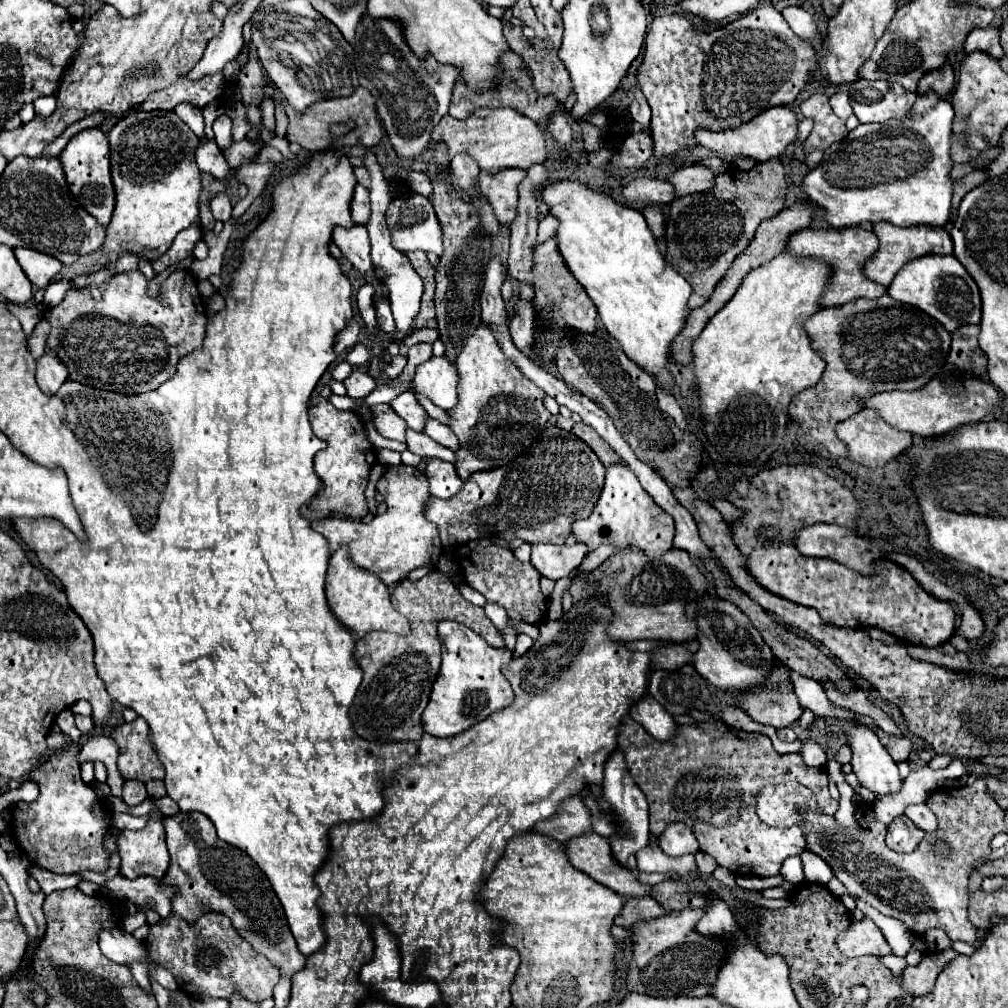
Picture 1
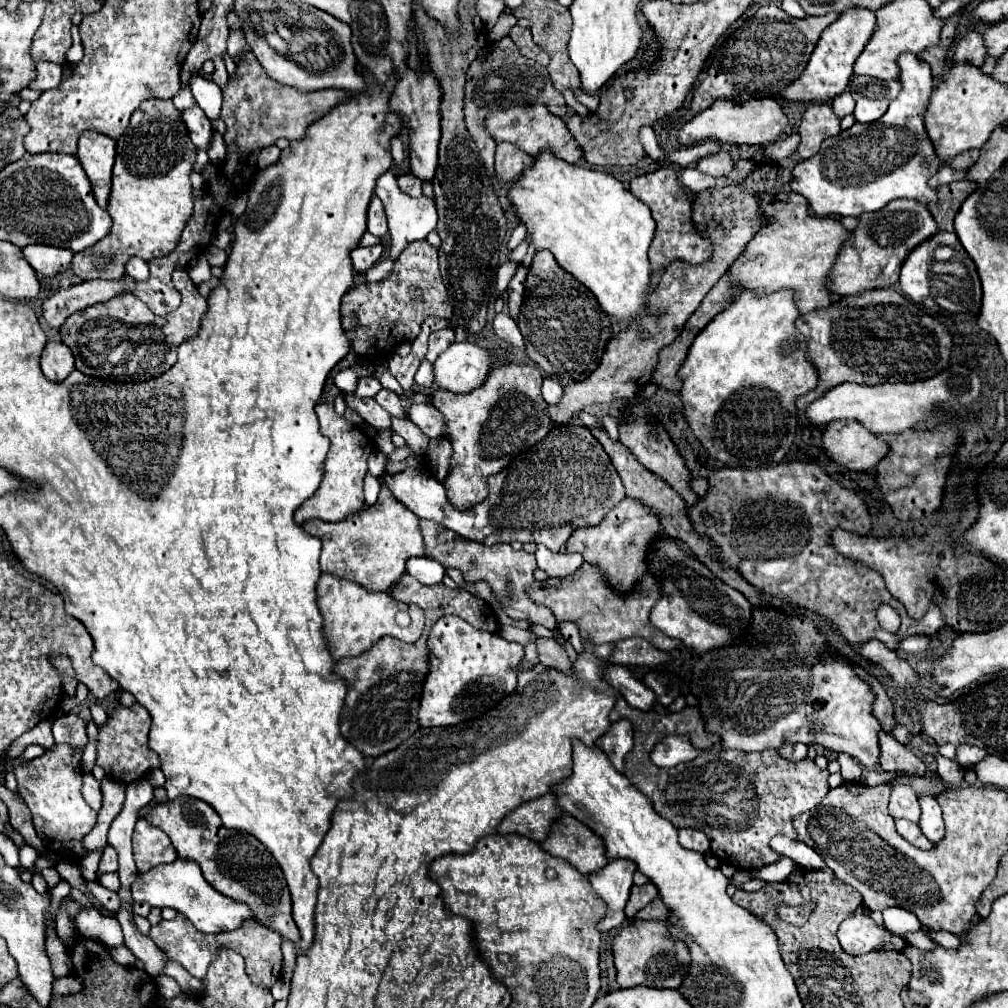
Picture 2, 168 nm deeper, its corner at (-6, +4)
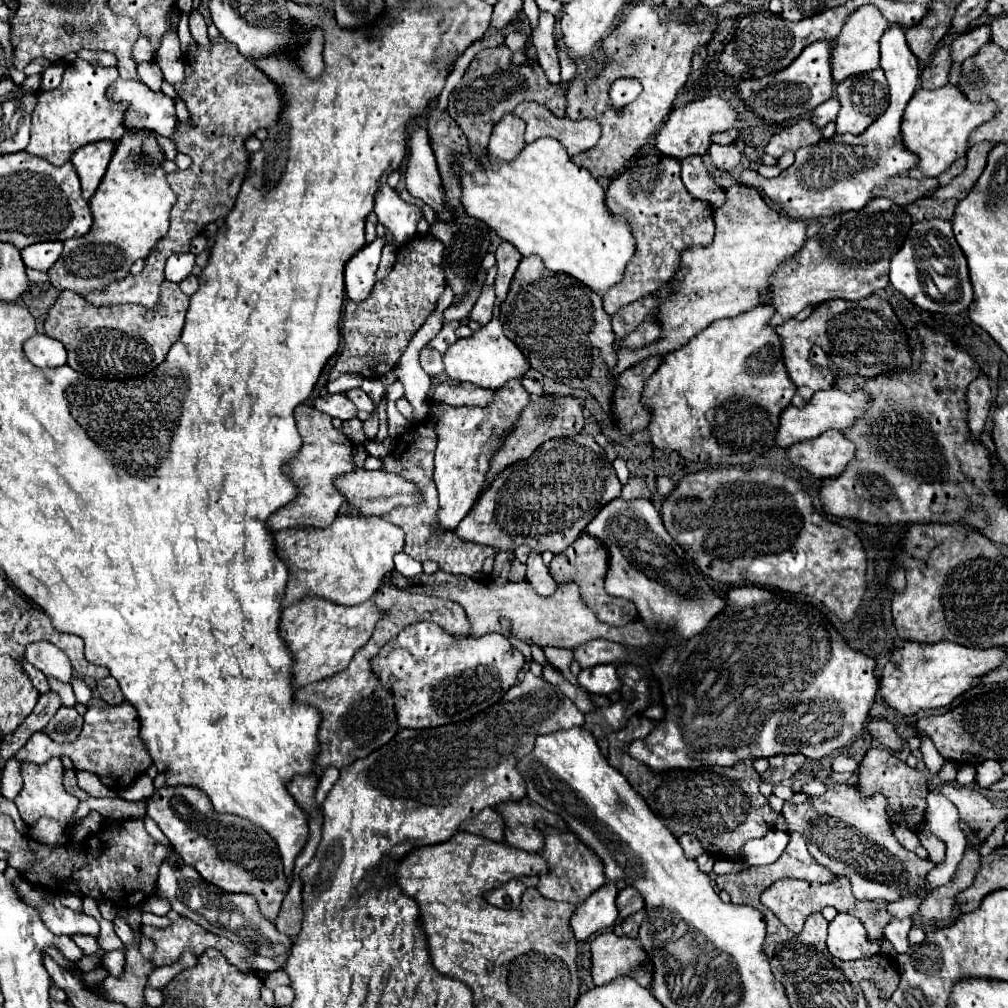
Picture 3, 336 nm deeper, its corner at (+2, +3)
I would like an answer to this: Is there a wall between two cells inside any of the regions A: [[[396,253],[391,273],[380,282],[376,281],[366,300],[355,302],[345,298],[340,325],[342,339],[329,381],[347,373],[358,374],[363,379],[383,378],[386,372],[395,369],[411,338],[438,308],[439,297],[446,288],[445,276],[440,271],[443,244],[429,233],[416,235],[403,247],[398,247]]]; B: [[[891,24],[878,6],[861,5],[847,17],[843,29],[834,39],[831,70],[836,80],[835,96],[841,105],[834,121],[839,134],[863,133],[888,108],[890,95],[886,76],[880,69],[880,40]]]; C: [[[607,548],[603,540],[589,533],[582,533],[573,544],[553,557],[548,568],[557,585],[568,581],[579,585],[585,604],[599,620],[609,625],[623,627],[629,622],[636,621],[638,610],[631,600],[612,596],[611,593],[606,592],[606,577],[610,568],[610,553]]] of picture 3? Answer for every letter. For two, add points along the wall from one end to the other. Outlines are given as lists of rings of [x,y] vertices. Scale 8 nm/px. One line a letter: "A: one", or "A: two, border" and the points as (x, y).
A: one
B: two, border (879, 69), (851, 75), (836, 83)
C: one

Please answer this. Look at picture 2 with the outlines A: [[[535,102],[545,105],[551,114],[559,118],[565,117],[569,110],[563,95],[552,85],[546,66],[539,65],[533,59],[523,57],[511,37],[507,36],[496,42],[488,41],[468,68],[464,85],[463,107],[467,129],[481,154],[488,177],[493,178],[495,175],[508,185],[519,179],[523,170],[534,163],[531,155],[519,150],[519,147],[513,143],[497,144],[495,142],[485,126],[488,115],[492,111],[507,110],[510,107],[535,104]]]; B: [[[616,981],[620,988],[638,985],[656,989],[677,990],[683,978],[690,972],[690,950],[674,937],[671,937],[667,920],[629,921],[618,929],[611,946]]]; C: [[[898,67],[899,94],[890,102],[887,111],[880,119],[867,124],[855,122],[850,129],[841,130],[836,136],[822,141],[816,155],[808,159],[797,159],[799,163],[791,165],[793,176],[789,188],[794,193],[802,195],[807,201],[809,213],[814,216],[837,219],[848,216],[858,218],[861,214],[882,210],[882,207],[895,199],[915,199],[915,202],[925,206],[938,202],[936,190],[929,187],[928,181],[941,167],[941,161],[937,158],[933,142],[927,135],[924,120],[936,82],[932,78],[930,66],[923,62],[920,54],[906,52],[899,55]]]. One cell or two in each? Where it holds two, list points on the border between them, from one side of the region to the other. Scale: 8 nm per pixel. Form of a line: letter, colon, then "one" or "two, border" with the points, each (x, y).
A: two, border (498, 144), (493, 155), (493, 172), (495, 174)
B: one
C: one

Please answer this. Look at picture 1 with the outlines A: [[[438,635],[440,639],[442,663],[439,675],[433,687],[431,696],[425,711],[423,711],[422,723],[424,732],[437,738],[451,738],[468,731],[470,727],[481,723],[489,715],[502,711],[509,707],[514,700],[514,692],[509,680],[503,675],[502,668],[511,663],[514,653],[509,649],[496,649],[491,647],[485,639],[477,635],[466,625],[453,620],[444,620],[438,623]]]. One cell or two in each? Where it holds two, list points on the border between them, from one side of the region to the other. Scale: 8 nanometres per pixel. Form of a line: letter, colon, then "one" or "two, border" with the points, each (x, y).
A: one

